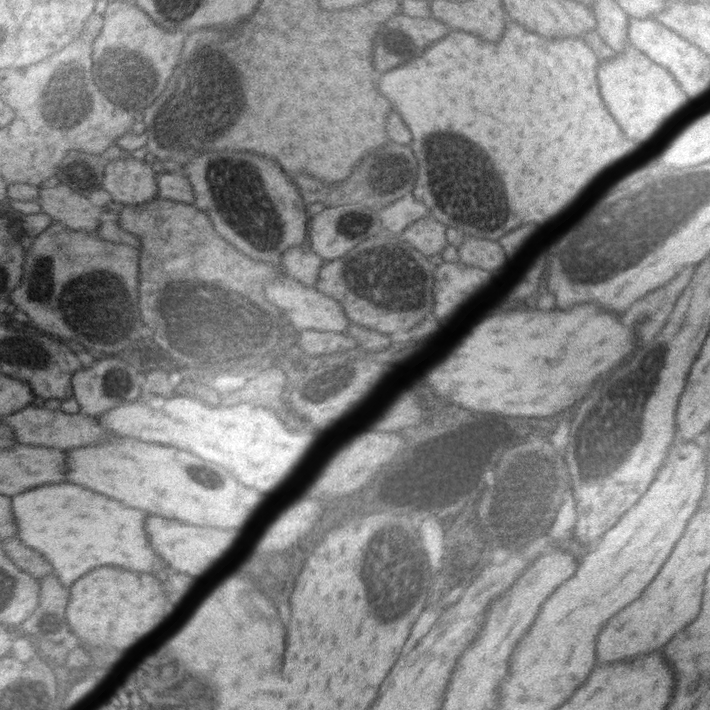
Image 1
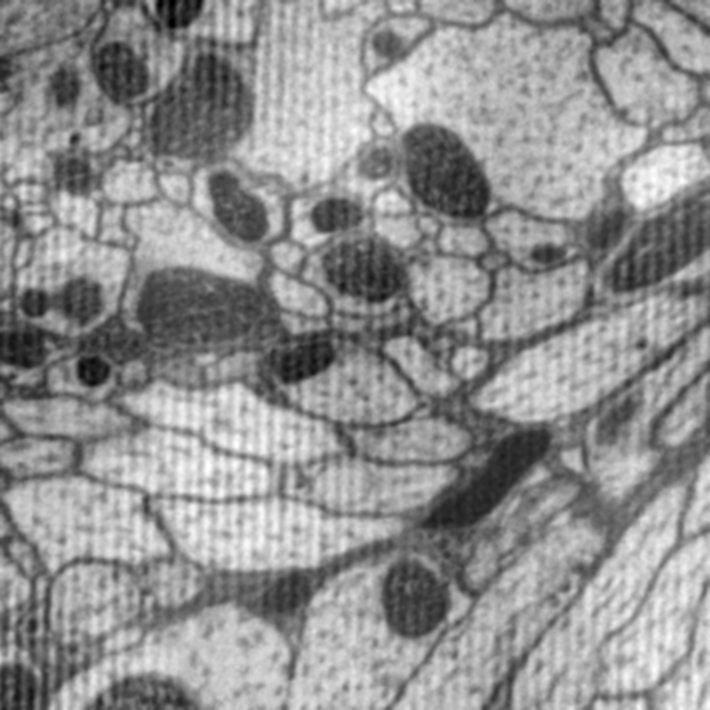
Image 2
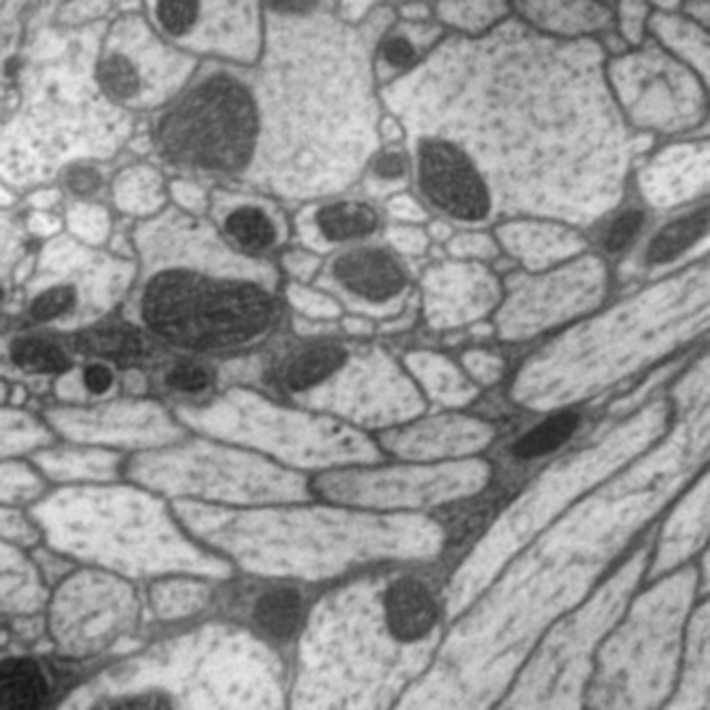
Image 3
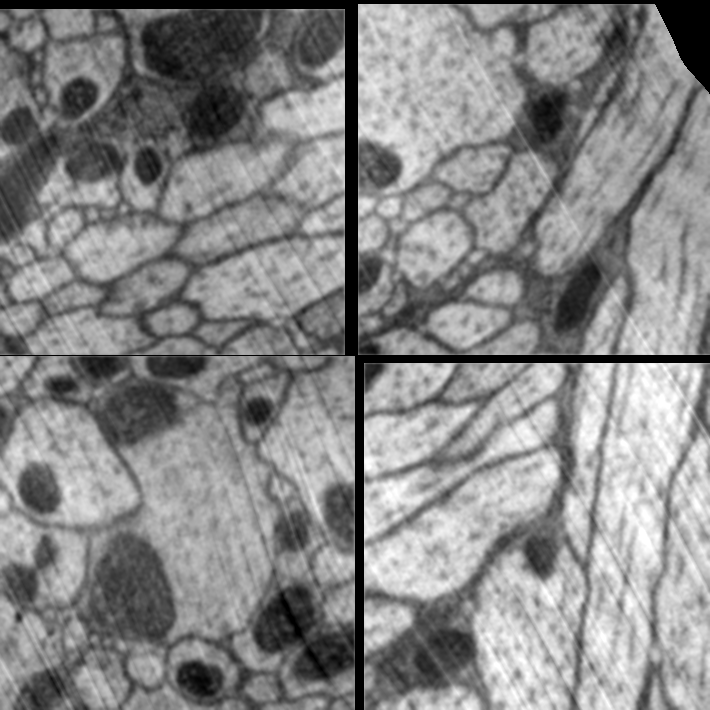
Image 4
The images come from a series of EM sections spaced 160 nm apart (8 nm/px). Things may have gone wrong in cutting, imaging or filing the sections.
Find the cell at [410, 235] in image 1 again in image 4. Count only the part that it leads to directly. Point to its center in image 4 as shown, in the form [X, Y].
[370, 234]

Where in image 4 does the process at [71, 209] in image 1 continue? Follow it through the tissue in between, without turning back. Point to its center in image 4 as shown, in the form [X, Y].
[68, 15]

